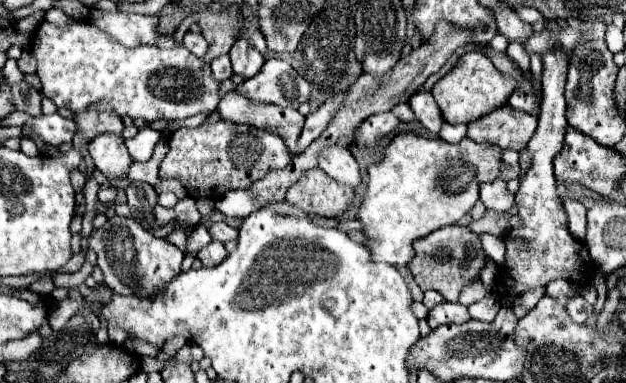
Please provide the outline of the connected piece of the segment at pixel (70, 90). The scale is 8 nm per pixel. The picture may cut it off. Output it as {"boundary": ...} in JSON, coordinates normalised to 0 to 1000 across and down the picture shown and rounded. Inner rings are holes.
{"boundary":[[[67,55],[51,91],[48,133],[61,159],[61,201],[67,211],[67,243],[89,269],[93,285],[112,285],[118,295],[137,290],[144,274],[173,274],[192,305],[233,311],[236,321],[252,311],[297,311],[316,295],[339,295],[348,279],[348,211],[339,201],[335,170],[319,149],[297,133],[297,123],[256,128],[246,117],[220,117],[198,128],[192,112],[176,102],[144,55],[115,55],[102,76]]]}

